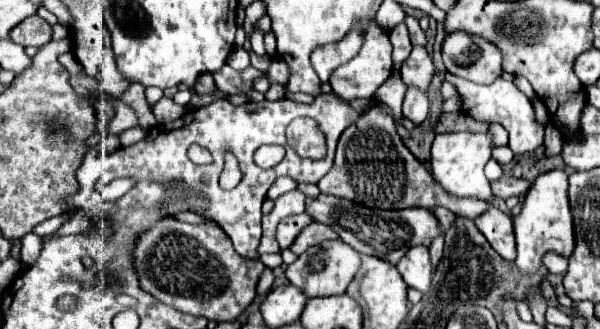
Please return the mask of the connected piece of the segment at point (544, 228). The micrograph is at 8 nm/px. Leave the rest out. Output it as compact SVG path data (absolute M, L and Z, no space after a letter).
M557 168L549 170L545 174L539 174L533 184L529 186L521 212L513 218L515 224L515 238L517 238L517 260L515 264L531 274L539 268L541 258L545 252L553 250L557 254L563 254L567 258L569 252L573 252L575 238L573 238L573 220L567 200L567 172Z

